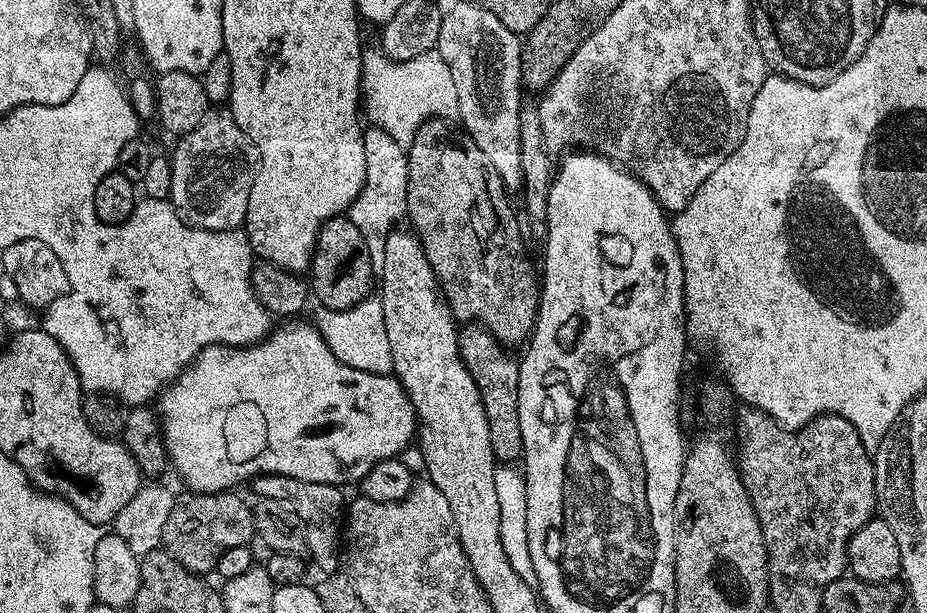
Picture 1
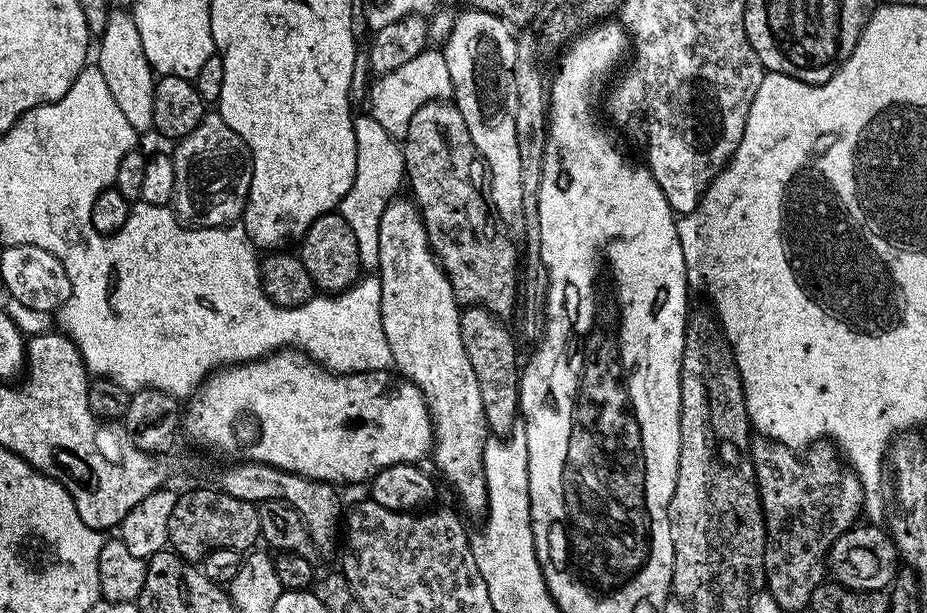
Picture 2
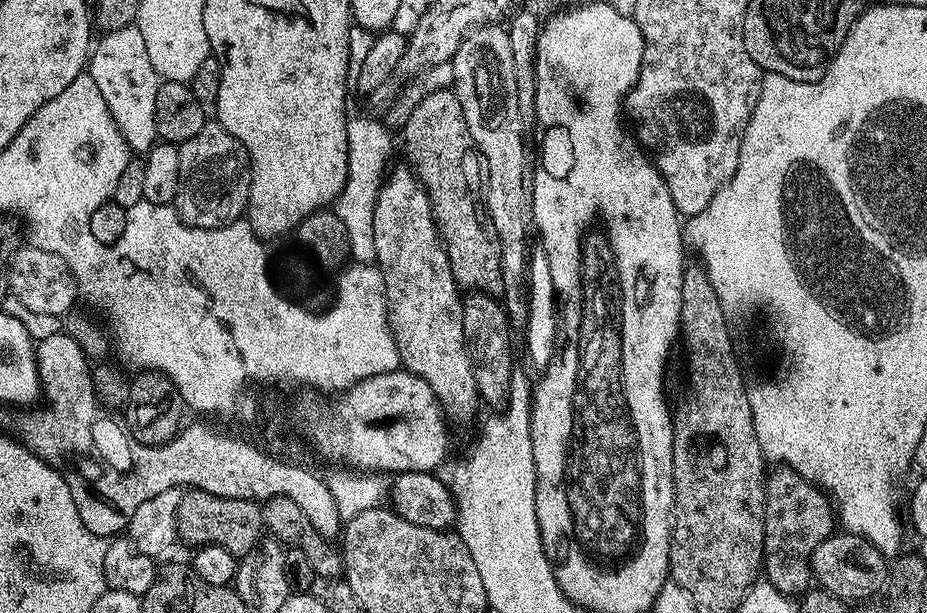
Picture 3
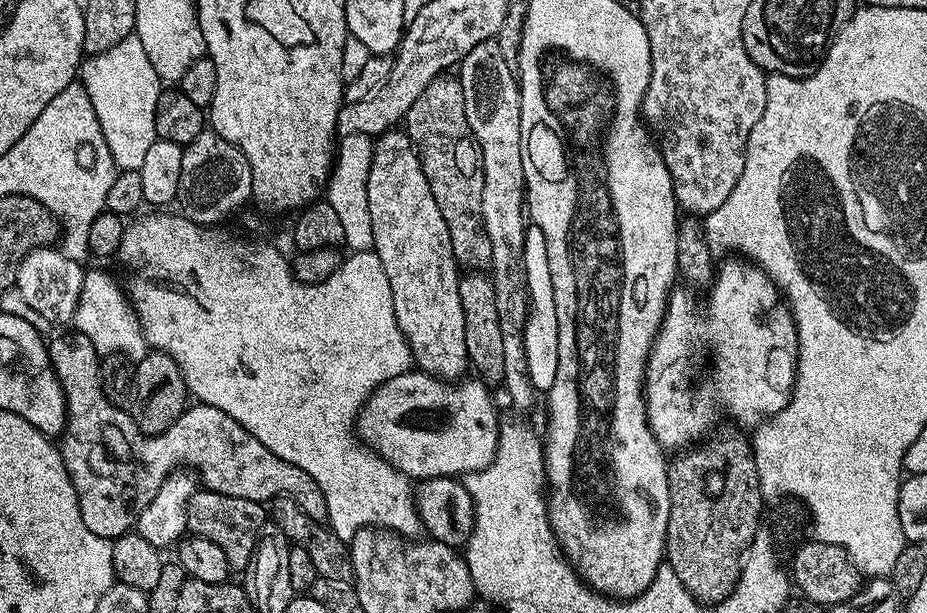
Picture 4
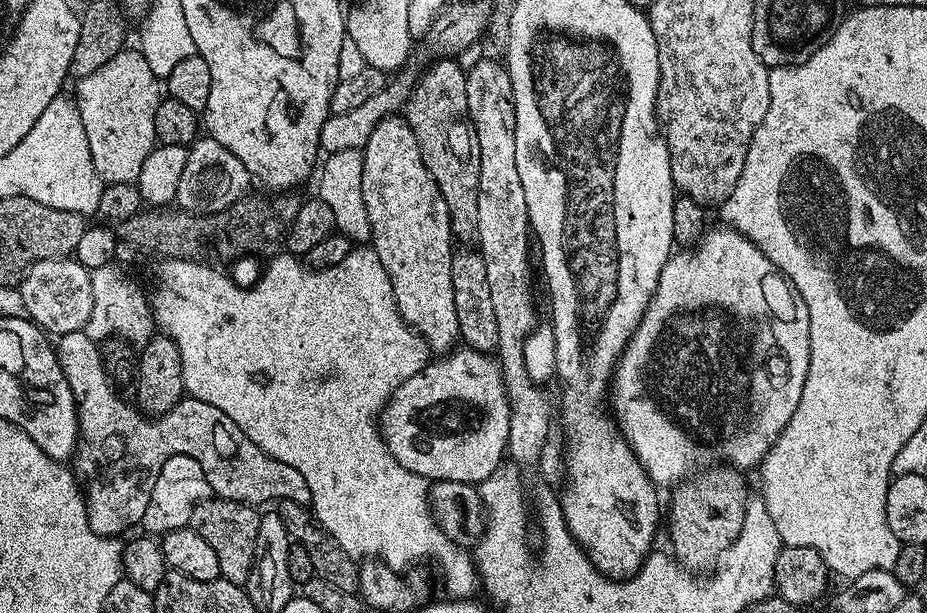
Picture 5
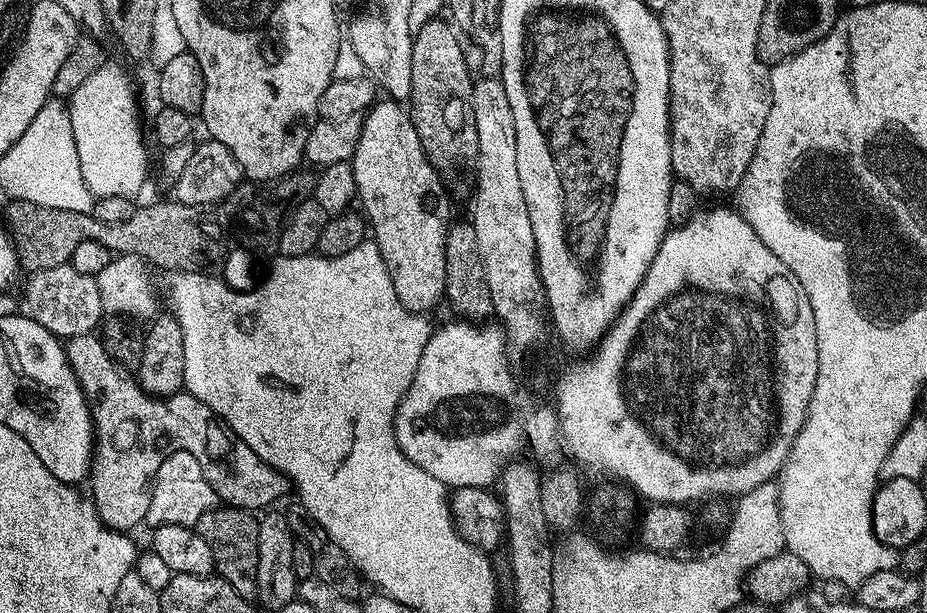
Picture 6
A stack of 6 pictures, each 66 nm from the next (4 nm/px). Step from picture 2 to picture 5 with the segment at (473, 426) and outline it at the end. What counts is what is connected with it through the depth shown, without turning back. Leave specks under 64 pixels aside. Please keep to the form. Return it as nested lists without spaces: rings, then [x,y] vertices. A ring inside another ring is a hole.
[[[393,114],[380,120],[362,153],[362,197],[372,231],[370,244],[390,278],[398,314],[402,314],[404,321],[428,343],[433,353],[447,354],[457,347],[460,327],[458,310],[454,310],[454,282],[450,274],[454,237],[450,210],[442,198],[442,190],[438,190],[438,182],[434,182],[430,170],[422,162],[418,138],[414,138],[414,130],[410,130],[403,115]]]

